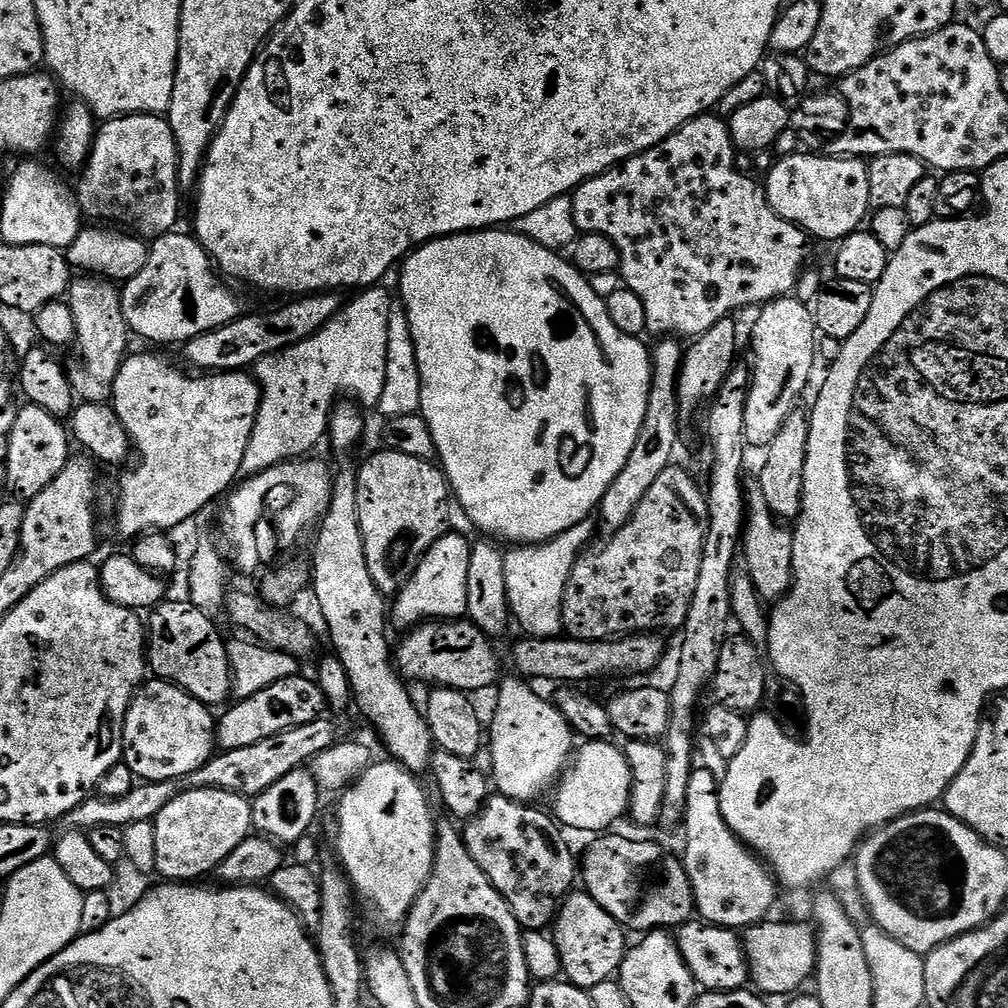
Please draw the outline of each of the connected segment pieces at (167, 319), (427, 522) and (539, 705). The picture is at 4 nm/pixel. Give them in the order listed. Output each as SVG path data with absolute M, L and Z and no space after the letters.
M180 230L170 231L165 236L159 236L157 240L151 241L146 266L142 266L141 272L126 281L120 292L122 314L128 323L128 331L133 337L141 336L152 344L183 346L189 340L198 338L198 334L218 330L242 315L239 298L227 286L229 287L218 275L212 257L201 246L195 235L183 236Z
M391 450L383 451L374 453L364 465L361 463L356 473L356 481L358 482L358 522L362 526L362 542L366 546L366 566L370 566L370 578L374 578L374 586L378 586L378 590L383 592L385 597L392 598L406 586L406 582L414 574L414 570L420 564L420 559L430 550L430 546L434 546L434 542L438 542L438 538L442 538L449 531L448 500L450 504L450 489L448 479L444 477L443 471L433 461L410 458L410 454L398 454Z
M504 678L498 684L500 693L496 696L492 724L490 720L490 749L493 754L490 776L499 795L521 802L536 802L543 792L551 793L564 775L574 755L574 733L555 703L548 701L547 704L531 688L531 683L515 679Z

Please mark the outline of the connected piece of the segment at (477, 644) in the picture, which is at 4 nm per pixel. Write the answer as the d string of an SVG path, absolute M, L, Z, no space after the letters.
M425 622L409 631L394 652L394 664L405 681L421 680L427 686L457 688L477 694L501 679L500 660L493 641L471 622Z

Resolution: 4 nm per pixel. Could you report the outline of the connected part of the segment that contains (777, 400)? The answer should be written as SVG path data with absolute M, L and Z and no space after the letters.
M791 295L771 300L759 309L760 317L752 328L751 384L745 410L745 442L767 449L768 443L782 430L782 422L797 411L800 395L808 388L812 367L816 364L816 317L813 309Z

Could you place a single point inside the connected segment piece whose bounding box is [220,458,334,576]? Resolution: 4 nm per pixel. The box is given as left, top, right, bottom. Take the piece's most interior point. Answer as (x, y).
(295, 495)

